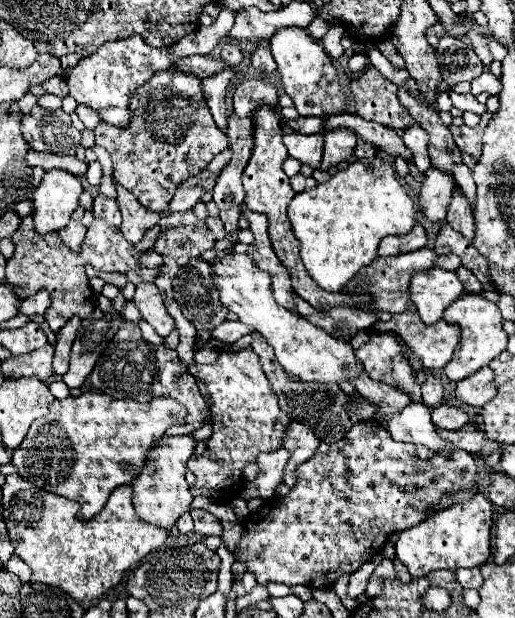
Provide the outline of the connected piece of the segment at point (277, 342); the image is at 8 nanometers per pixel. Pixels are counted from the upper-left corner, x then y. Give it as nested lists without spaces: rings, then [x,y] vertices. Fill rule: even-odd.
[[[234,253],[232,257],[218,257],[210,263],[212,285],[220,293],[220,303],[228,311],[236,313],[244,325],[256,327],[256,331],[274,347],[276,361],[286,369],[288,375],[296,375],[302,381],[318,383],[342,383],[354,381],[362,371],[360,361],[352,353],[352,345],[330,337],[324,329],[308,323],[304,317],[284,309],[272,297],[272,279],[260,271],[248,255]]]

